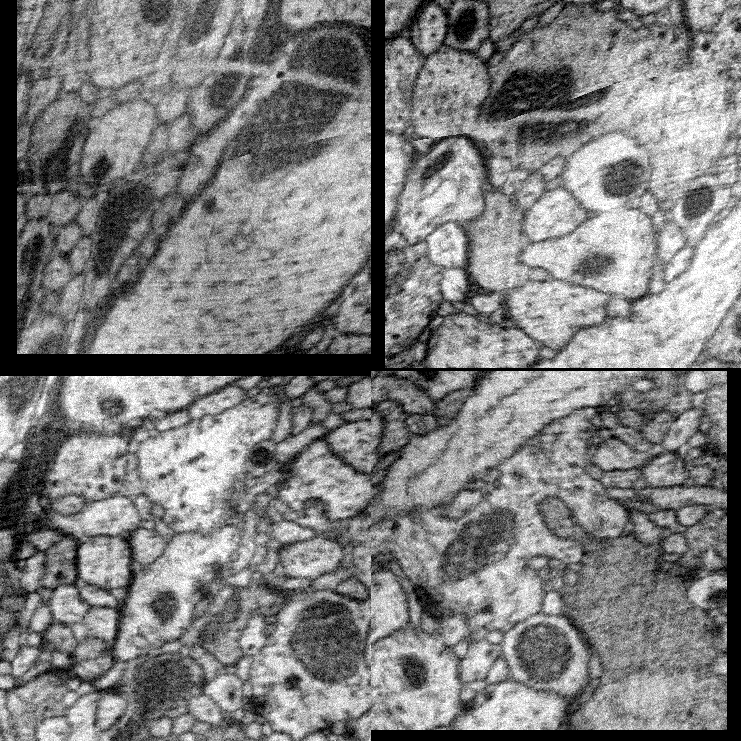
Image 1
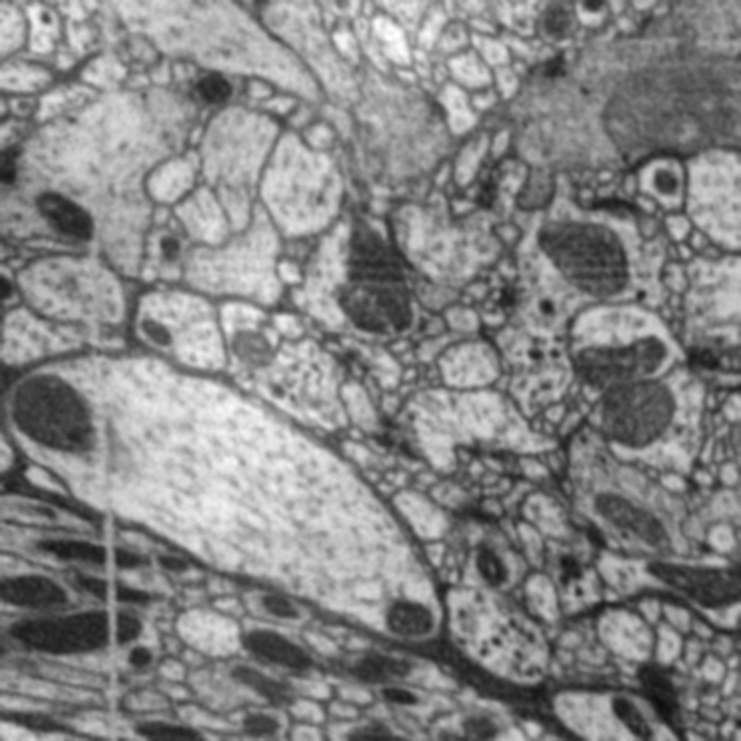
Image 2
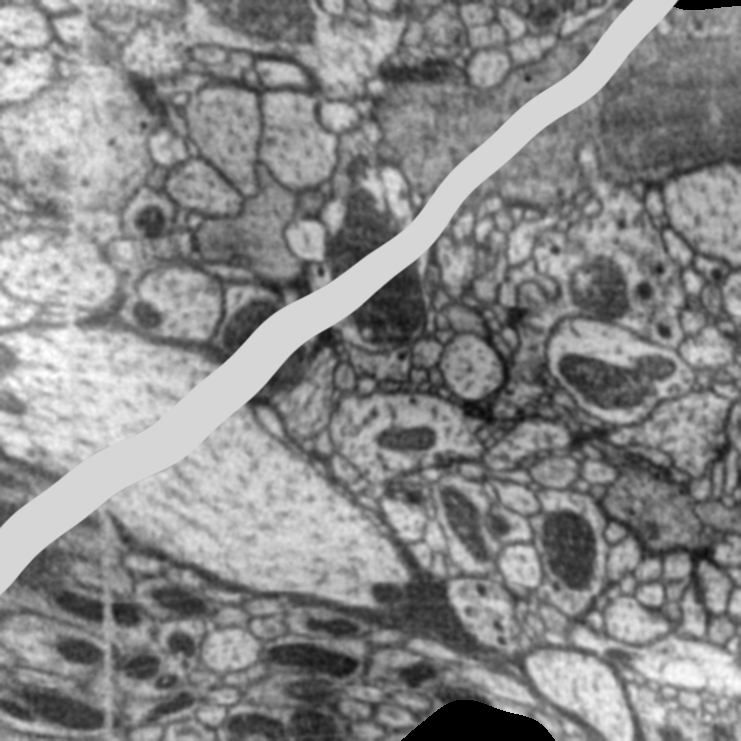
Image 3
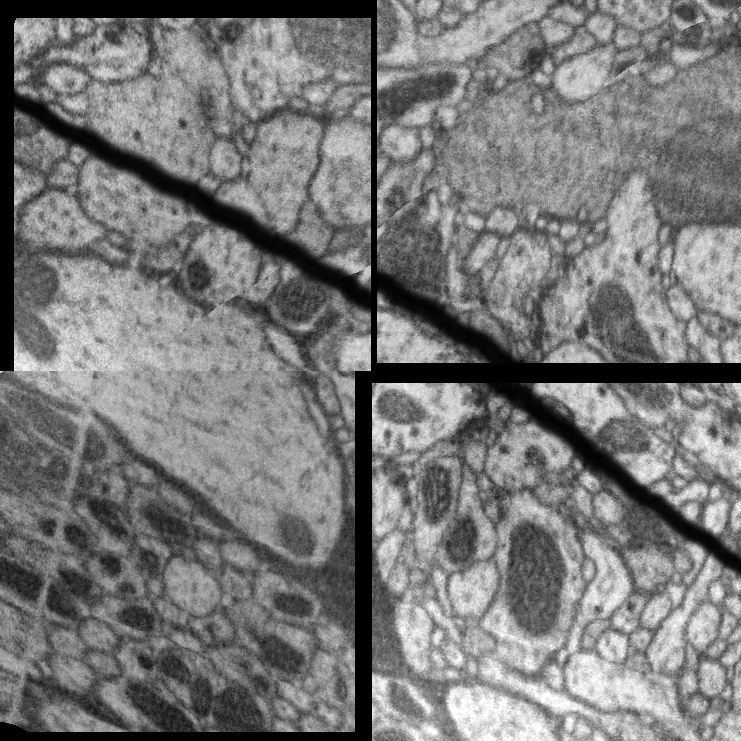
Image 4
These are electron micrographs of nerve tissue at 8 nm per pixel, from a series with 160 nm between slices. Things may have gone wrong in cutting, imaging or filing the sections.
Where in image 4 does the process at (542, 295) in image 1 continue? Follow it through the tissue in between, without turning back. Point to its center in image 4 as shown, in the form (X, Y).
(351, 182)

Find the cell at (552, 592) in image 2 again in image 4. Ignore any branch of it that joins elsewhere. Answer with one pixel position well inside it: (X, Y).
(473, 593)

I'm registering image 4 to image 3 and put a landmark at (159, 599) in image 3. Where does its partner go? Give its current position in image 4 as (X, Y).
(123, 500)

